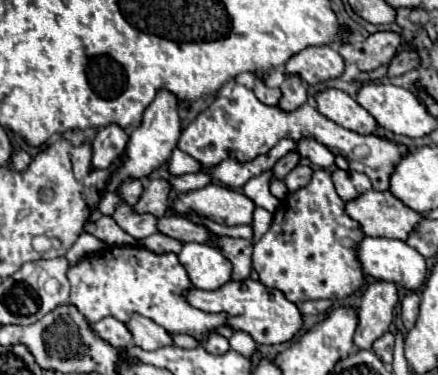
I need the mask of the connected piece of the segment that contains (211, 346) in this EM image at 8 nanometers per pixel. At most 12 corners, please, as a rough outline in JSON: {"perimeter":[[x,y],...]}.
{"perimeter":[[212,333],[204,349],[212,355],[224,355],[230,349],[228,339]]}

